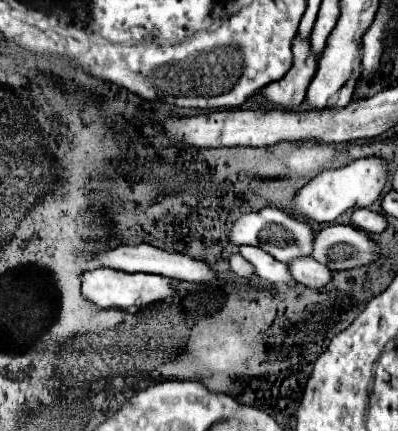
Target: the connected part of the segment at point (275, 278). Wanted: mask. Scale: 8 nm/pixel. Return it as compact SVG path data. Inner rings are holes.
M240 246L240 254L254 266L256 274L262 280L268 280L270 284L278 284L278 282L288 284L292 280L290 272L288 272L288 266L282 264L282 262L278 262L276 258L272 258L262 248L256 248L256 246Z

